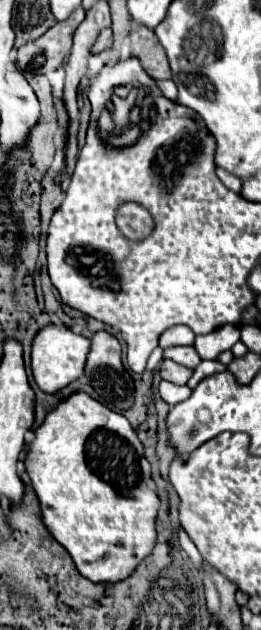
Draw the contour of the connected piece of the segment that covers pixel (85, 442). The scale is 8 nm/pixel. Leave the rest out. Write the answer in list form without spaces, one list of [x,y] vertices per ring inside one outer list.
[[[75,392],[71,396],[67,396],[63,402],[59,402],[43,420],[43,424],[35,430],[35,440],[31,444],[27,444],[25,450],[25,472],[31,480],[31,486],[37,494],[39,500],[39,508],[41,508],[41,520],[45,524],[45,528],[49,530],[49,534],[71,554],[77,570],[89,578],[91,582],[119,582],[121,578],[127,578],[131,574],[131,570],[135,570],[135,566],[153,550],[155,544],[155,516],[159,510],[159,498],[157,494],[147,486],[149,478],[151,478],[151,466],[143,456],[143,444],[139,442],[135,430],[131,428],[131,424],[127,422],[127,418],[123,414],[117,414],[109,408],[105,408],[105,404],[97,402],[95,398],[91,398],[85,392]]]

